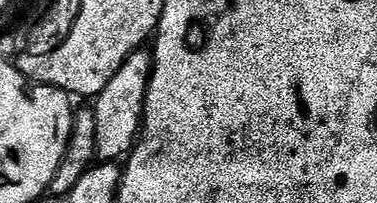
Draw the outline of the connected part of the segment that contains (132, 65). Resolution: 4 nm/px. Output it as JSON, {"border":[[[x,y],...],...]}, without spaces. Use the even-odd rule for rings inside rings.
{"border":[[[146,49],[136,50],[117,68],[113,80],[93,102],[96,114],[96,155],[103,162],[118,163],[135,149],[143,128],[143,111],[147,104],[147,86],[151,82],[153,58]]]}

